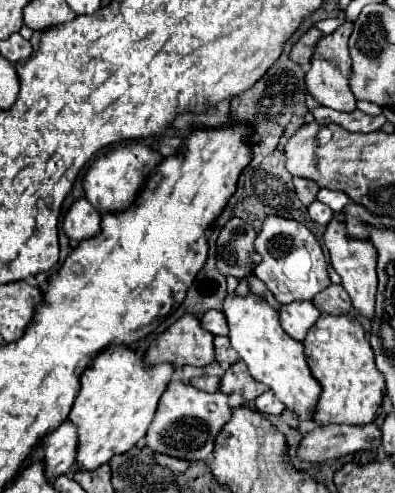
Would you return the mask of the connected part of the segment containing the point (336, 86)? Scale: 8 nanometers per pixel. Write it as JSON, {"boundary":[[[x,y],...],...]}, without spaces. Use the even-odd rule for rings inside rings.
{"boundary":[[[346,21],[334,33],[324,35],[318,45],[316,53],[312,55],[312,67],[306,73],[306,91],[324,107],[332,107],[342,113],[352,113],[356,109],[356,97],[350,91],[350,75],[352,75],[352,59],[348,53],[348,37],[352,33],[352,23]]]}

